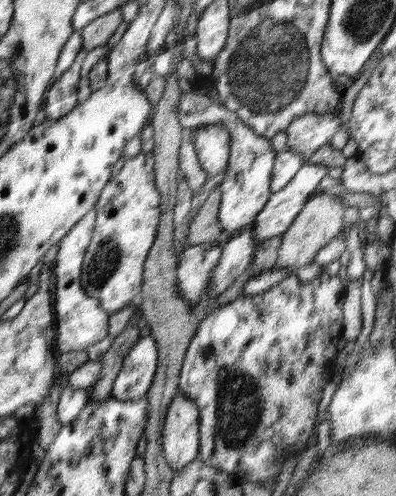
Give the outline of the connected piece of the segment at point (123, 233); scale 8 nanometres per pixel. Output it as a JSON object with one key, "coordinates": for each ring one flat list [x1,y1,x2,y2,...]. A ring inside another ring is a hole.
{"coordinates":[[153,151,147,154,139,153,134,158,128,158,120,172,112,177,103,188,98,202,95,204,98,222,95,224,91,241,92,248,87,248,84,255,80,284,84,292,99,300,109,314,123,309,132,300,138,300,143,283,143,270,149,250,153,245,158,221,160,221,161,196,155,183,155,157]]}

